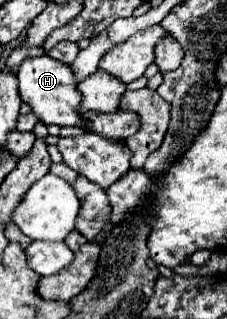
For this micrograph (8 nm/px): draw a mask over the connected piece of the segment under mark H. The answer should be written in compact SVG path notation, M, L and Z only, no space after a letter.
M41 55L41 57L33 57L33 59L25 59L25 63L21 65L21 71L17 73L19 79L19 91L21 91L21 99L25 103L29 103L33 107L33 113L45 123L45 125L75 125L75 127L87 127L89 119L85 119L77 109L81 105L81 91L77 89L77 81L75 81L75 73L71 69L71 65L55 61L49 55Z

